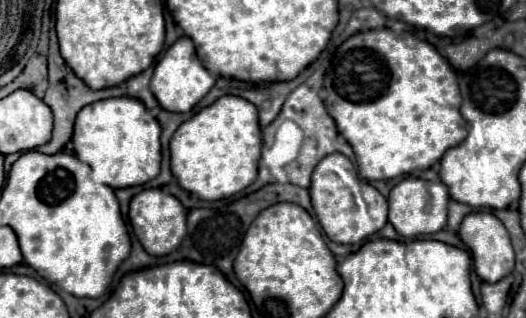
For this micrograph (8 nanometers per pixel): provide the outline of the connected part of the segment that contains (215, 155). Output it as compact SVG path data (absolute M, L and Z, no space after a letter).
M220 96L214 104L202 108L198 114L194 114L190 120L178 126L170 140L170 166L172 174L178 178L180 186L196 194L202 200L222 200L238 194L246 186L250 186L256 180L258 174L258 160L262 154L262 134L258 124L258 110L252 102L240 96Z

